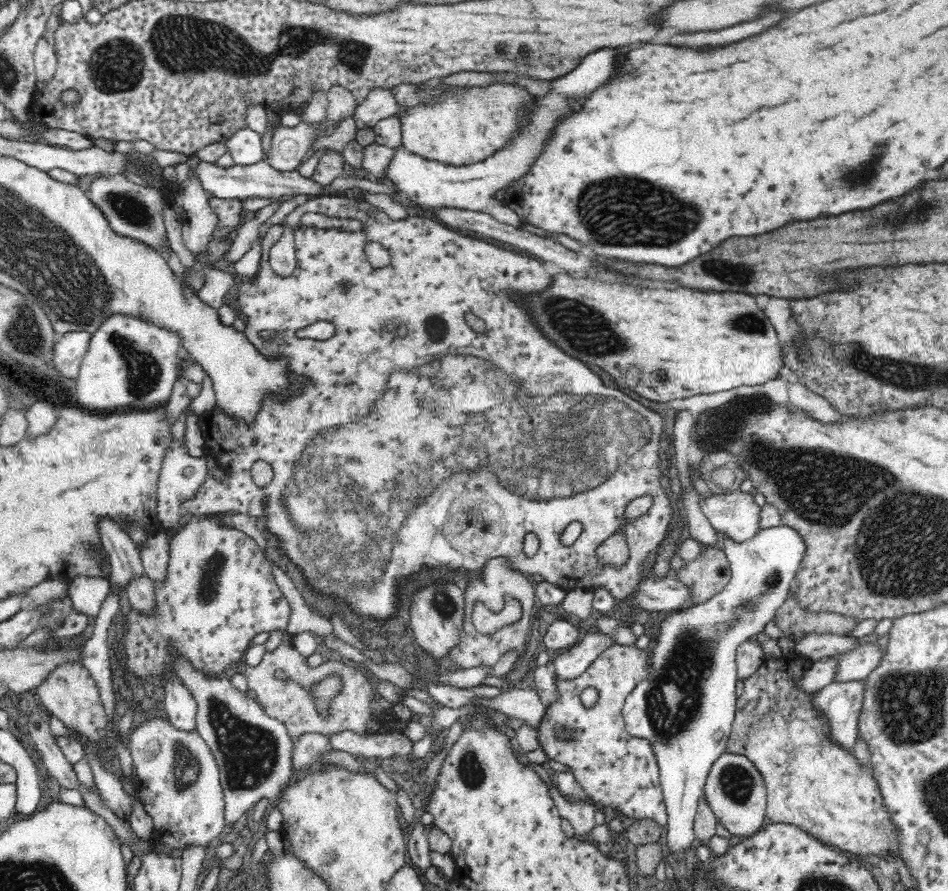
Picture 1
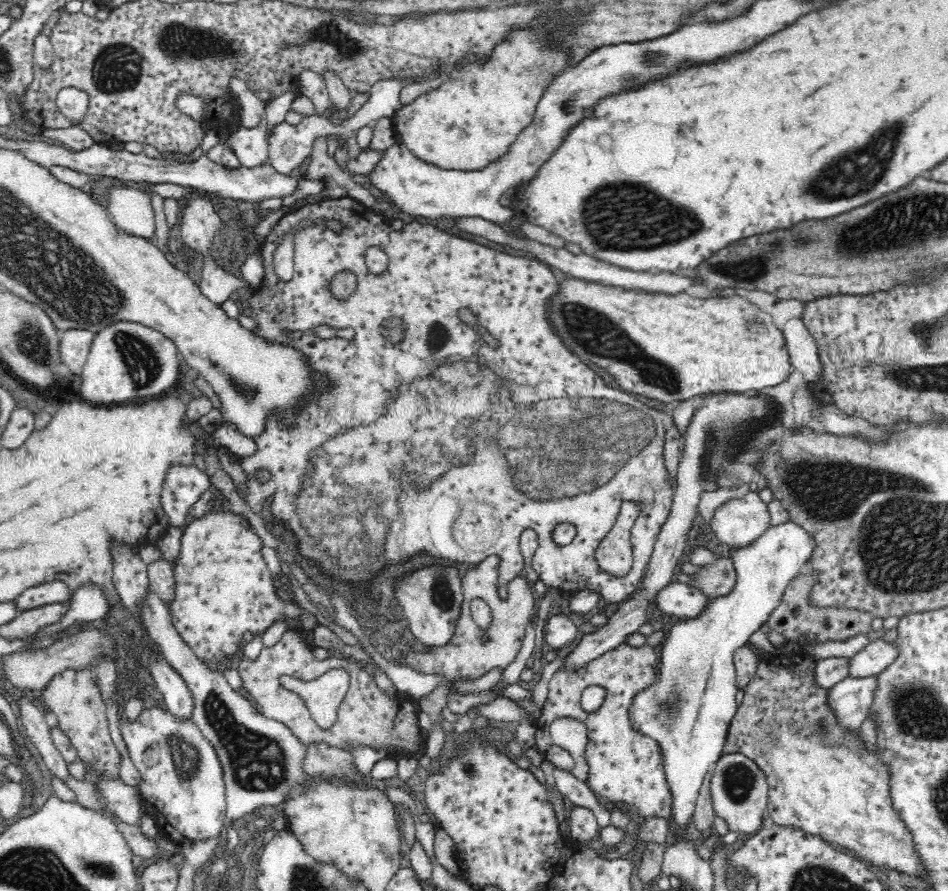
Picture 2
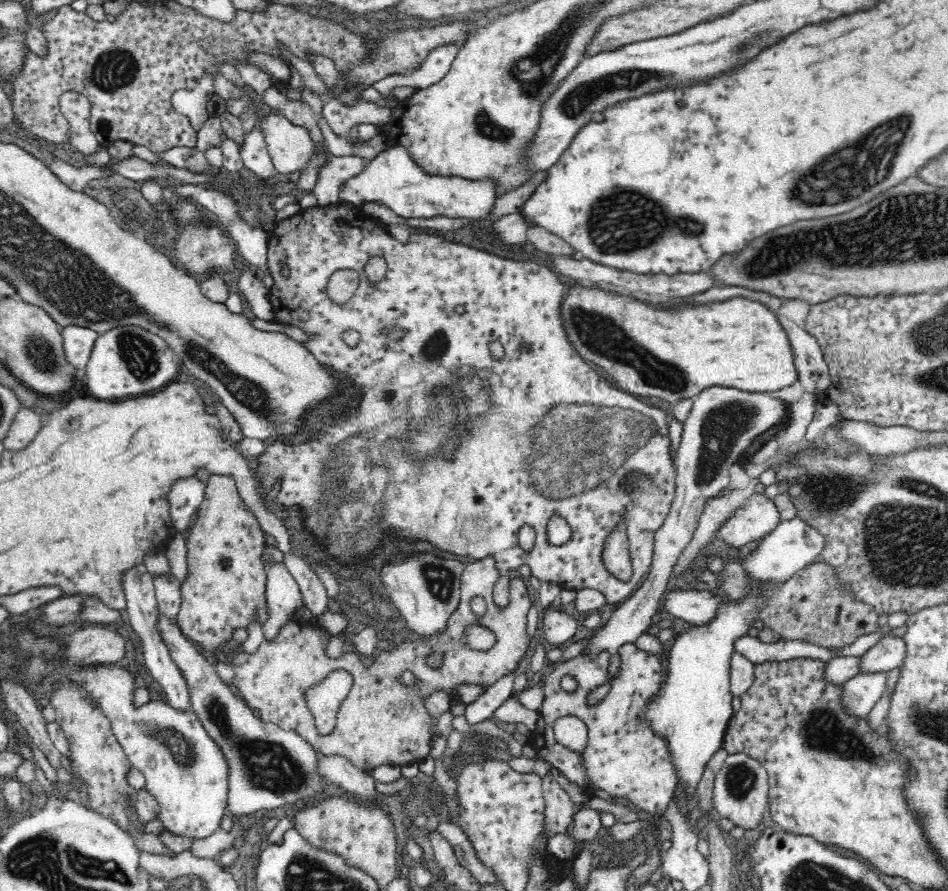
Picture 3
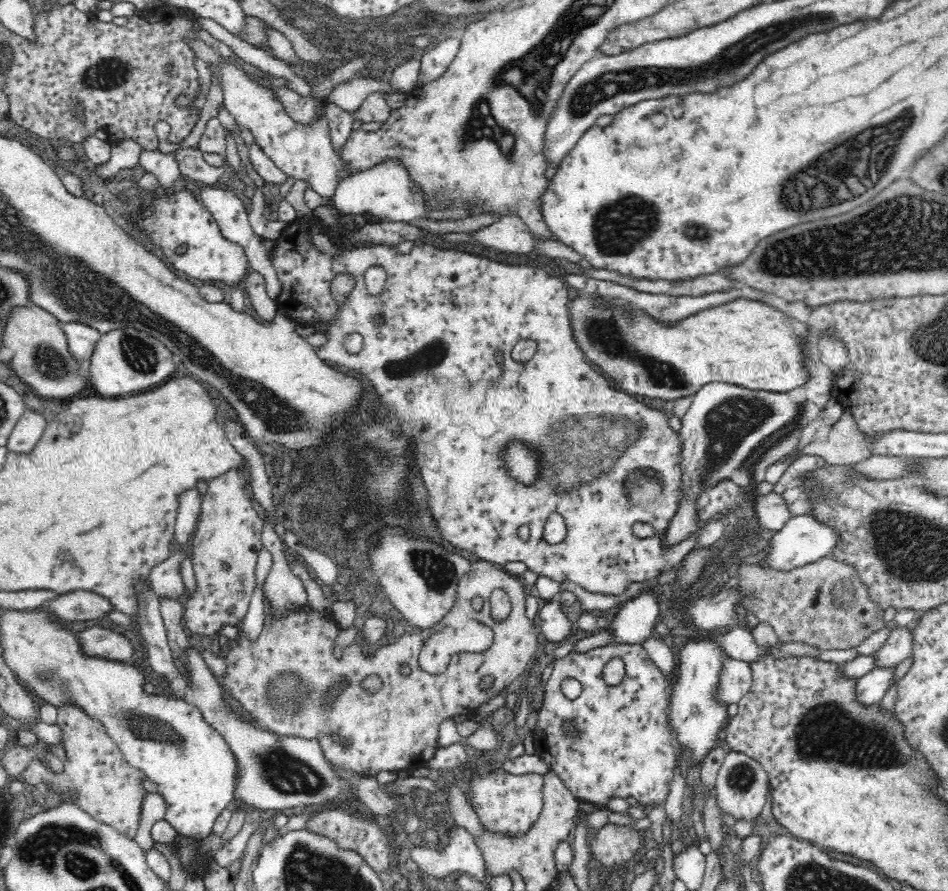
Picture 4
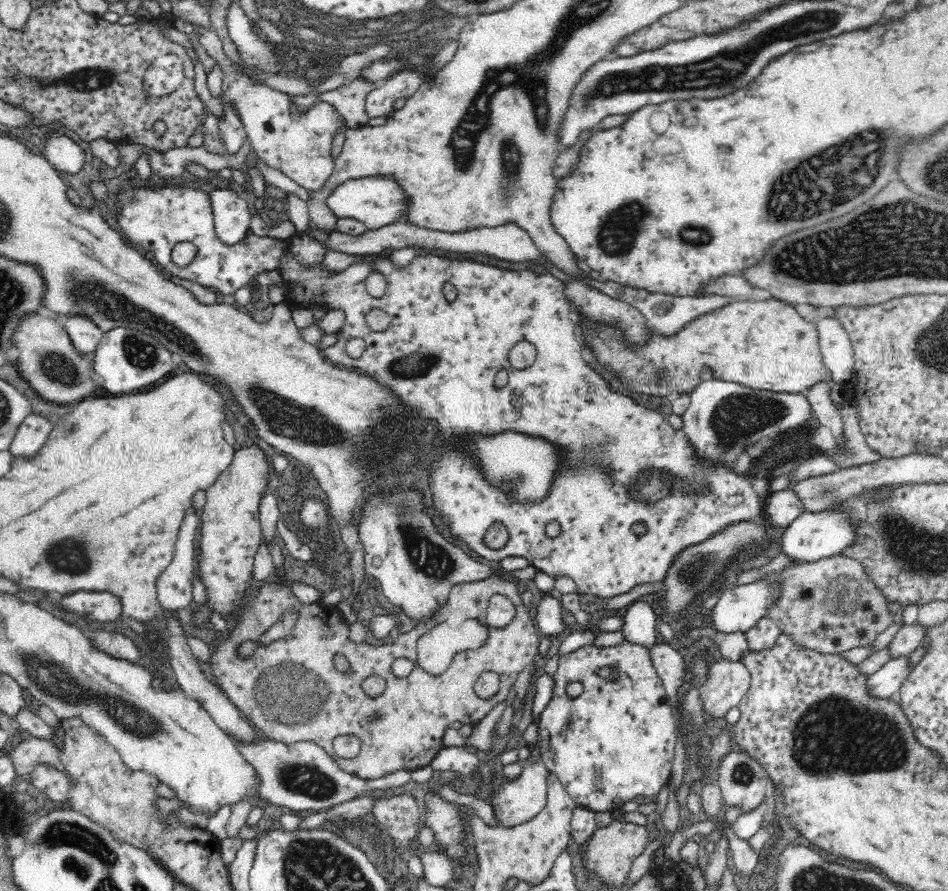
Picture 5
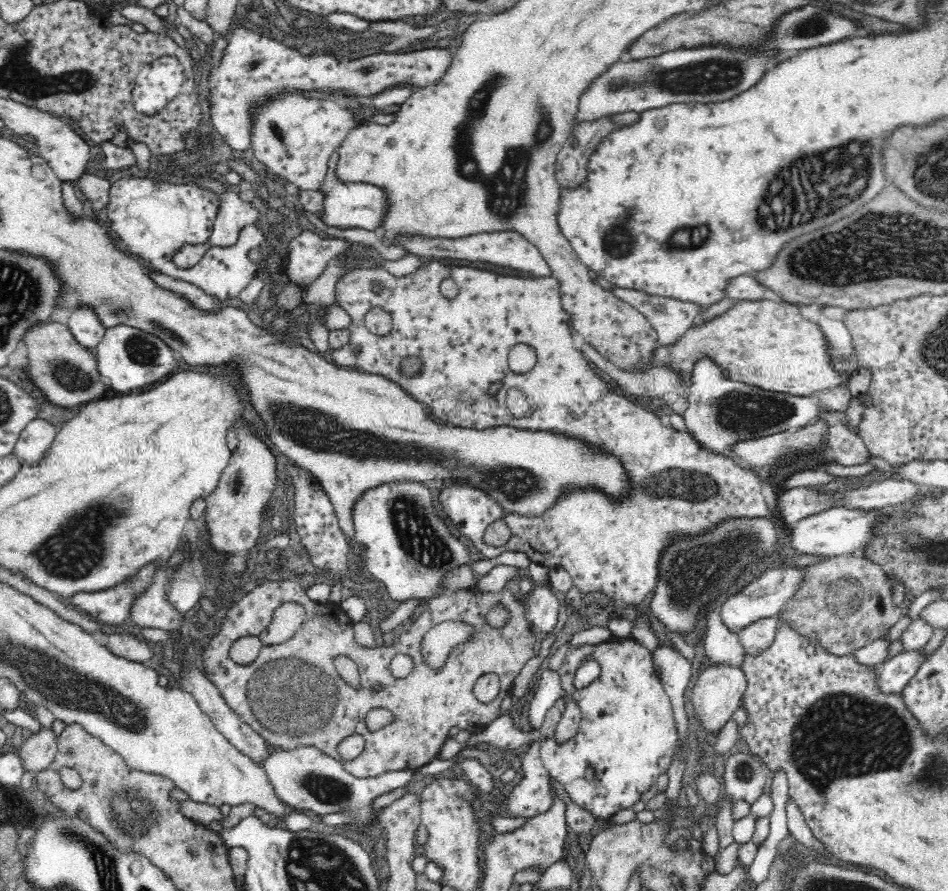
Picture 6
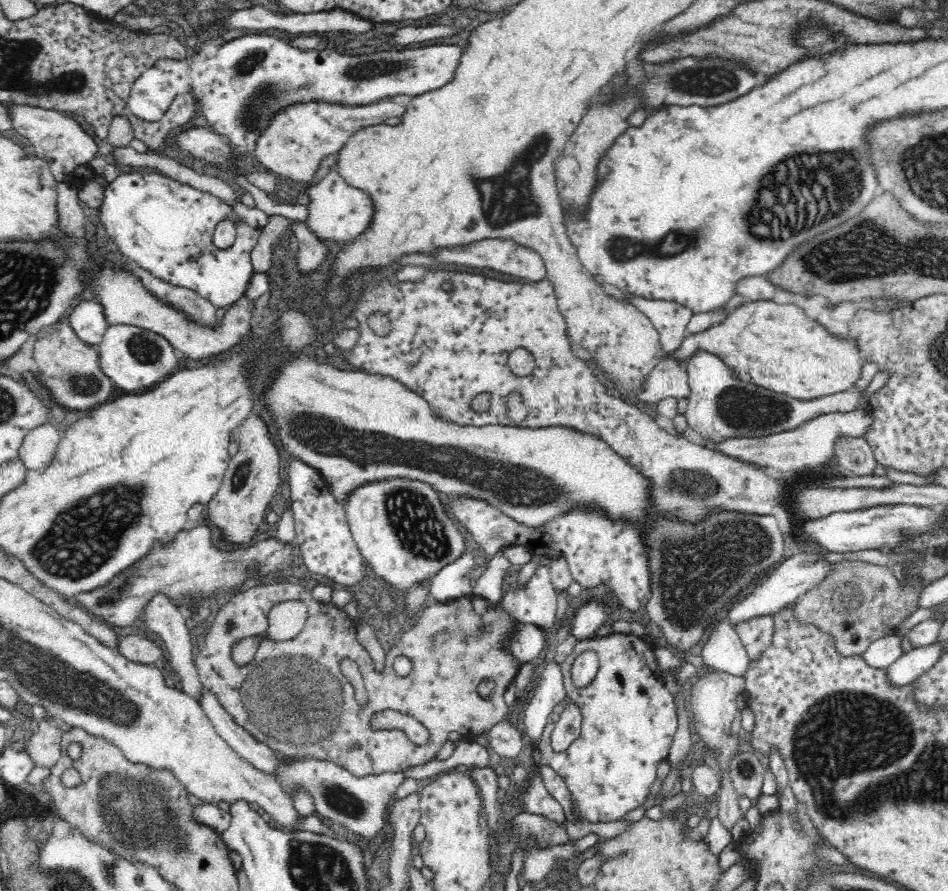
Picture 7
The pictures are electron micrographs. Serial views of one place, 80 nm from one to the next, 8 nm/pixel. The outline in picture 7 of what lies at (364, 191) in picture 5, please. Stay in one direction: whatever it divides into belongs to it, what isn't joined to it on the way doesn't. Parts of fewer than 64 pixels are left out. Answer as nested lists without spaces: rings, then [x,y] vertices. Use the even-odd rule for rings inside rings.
[[[338,168],[330,170],[318,185],[310,187],[304,194],[308,195],[308,218],[304,223],[320,243],[354,241],[374,216],[370,197],[348,185],[340,177]]]

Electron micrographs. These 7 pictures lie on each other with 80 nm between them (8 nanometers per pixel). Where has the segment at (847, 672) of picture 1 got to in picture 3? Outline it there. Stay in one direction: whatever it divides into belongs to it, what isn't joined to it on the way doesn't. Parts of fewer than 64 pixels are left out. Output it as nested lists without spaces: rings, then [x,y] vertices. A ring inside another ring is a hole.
[[[886,635],[876,646],[872,646],[863,658],[863,672],[890,672],[900,668],[906,659],[906,639],[902,636]]]

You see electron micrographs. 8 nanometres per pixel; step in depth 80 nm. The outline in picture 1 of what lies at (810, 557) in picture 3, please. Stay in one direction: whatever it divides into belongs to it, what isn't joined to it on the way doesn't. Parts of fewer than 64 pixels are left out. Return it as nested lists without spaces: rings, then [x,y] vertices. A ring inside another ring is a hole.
[[[784,524],[763,528],[754,538],[740,544],[723,536],[723,543],[732,571],[730,582],[724,591],[705,603],[697,604],[692,610],[670,612],[659,622],[648,680],[634,688],[622,710],[626,731],[635,738],[646,738],[653,743],[668,813],[666,842],[673,860],[681,863],[695,840],[694,819],[700,798],[705,794],[707,776],[714,762],[725,753],[735,721],[739,698],[736,696],[737,648],[755,634],[764,632],[766,624],[792,592],[802,558],[806,556],[806,539],[793,526]]]

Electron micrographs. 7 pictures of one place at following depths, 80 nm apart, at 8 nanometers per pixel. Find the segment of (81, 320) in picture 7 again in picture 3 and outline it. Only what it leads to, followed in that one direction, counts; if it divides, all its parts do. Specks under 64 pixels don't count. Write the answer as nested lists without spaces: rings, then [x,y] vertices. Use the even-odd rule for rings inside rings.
[[[75,324],[60,327],[64,341],[64,351],[66,359],[77,369],[84,368],[90,360],[90,355],[98,332],[84,326]]]

